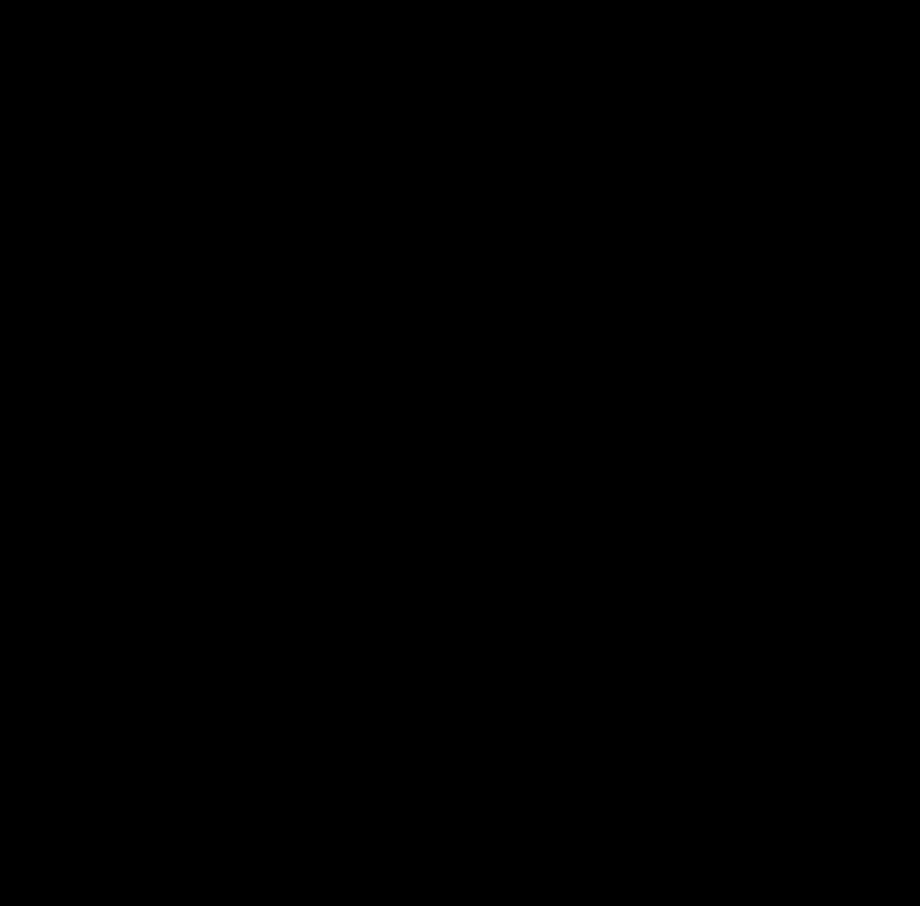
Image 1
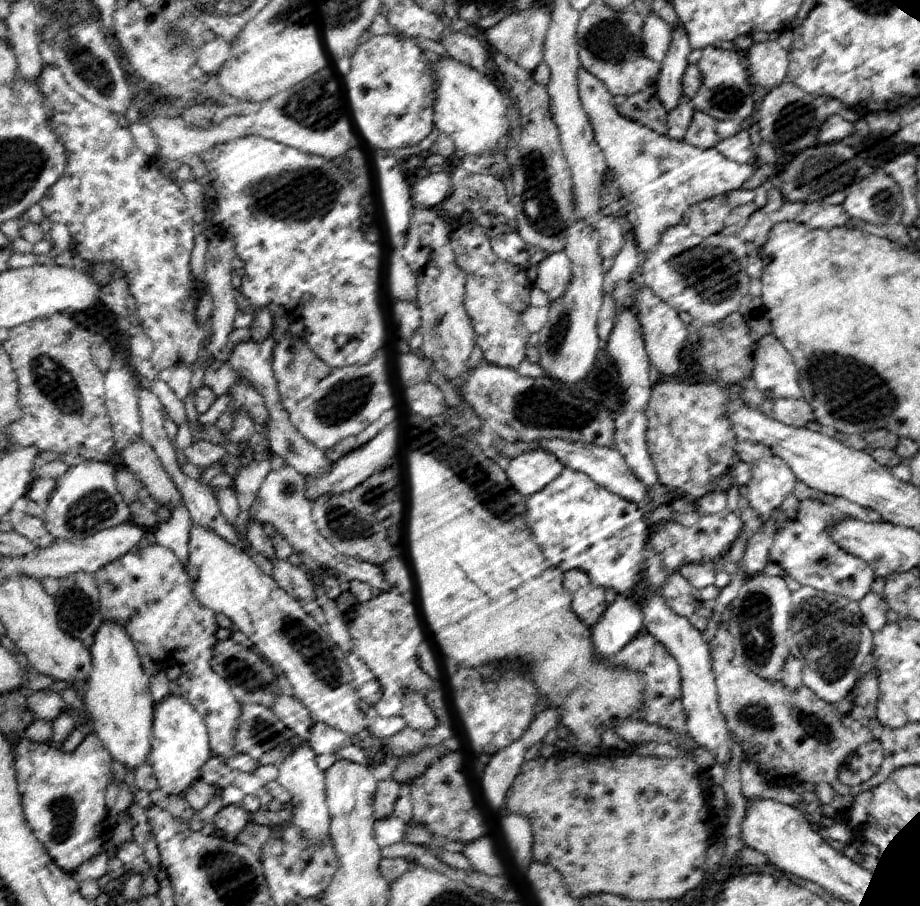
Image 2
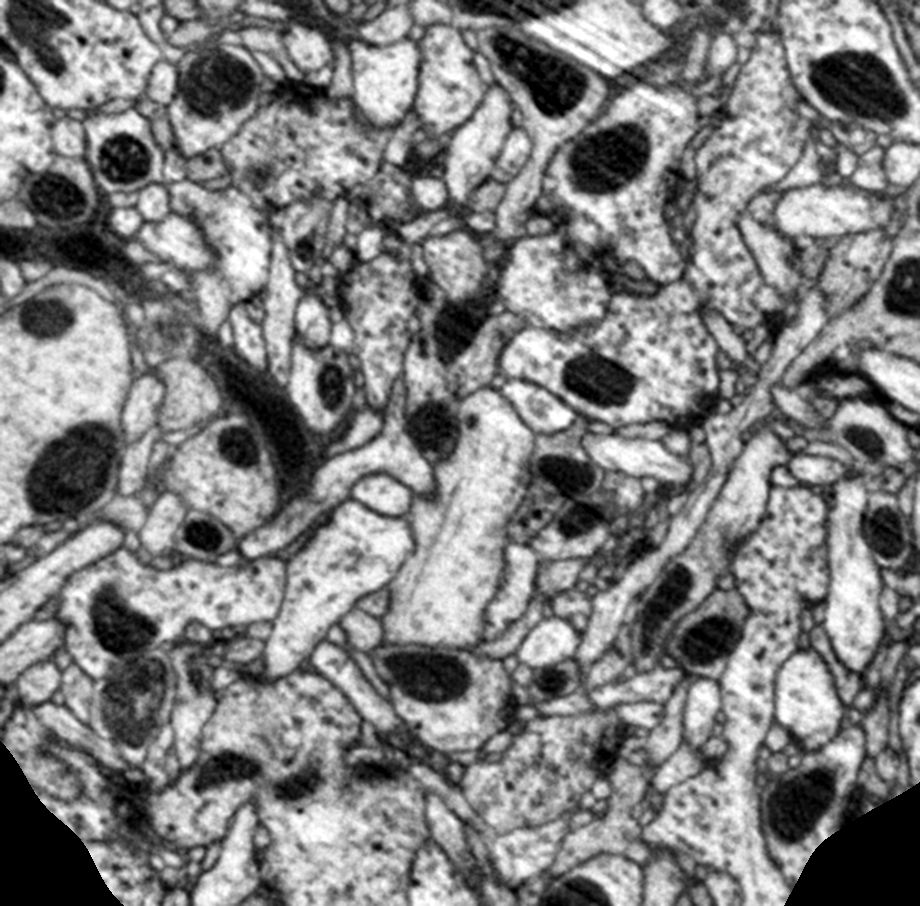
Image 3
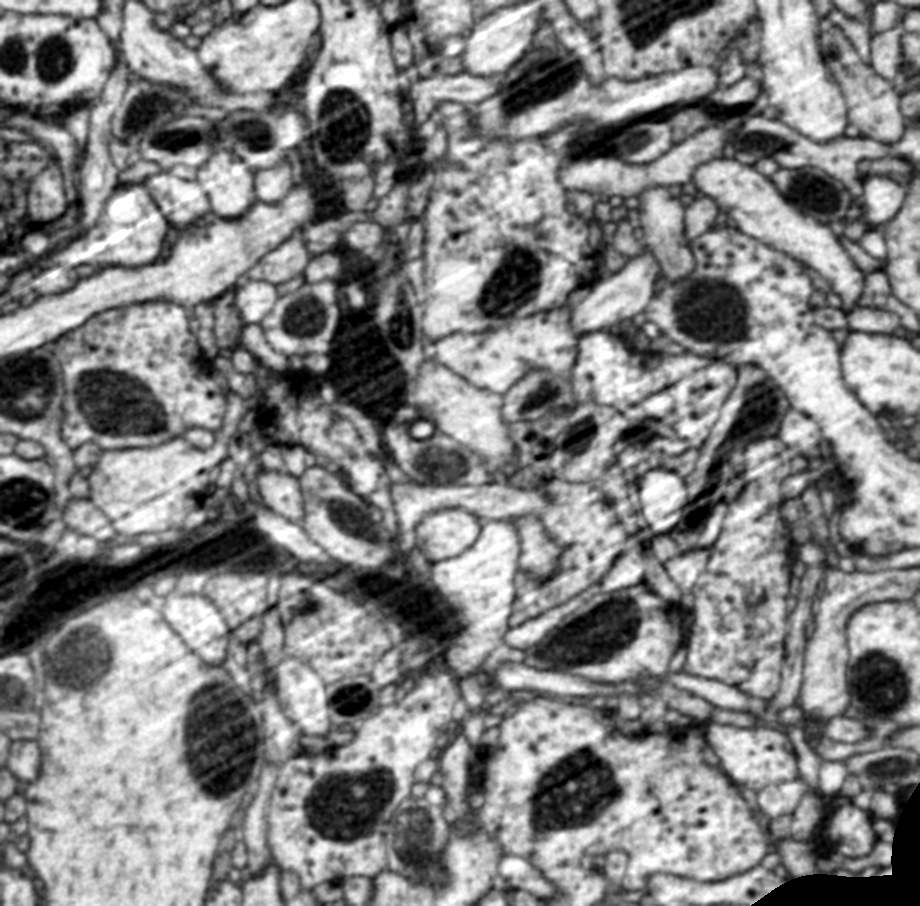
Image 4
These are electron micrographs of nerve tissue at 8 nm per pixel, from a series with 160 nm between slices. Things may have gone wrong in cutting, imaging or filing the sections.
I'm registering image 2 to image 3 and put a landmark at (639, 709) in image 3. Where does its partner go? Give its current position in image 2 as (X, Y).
(349, 737)

